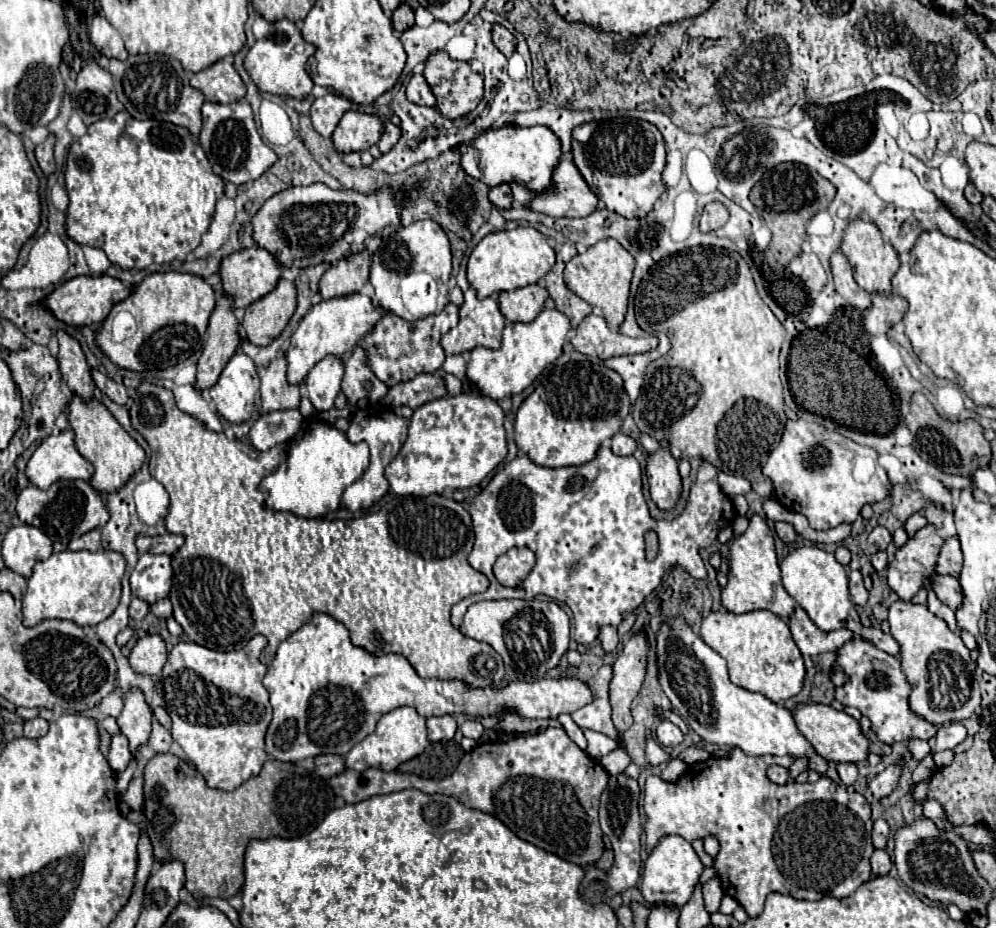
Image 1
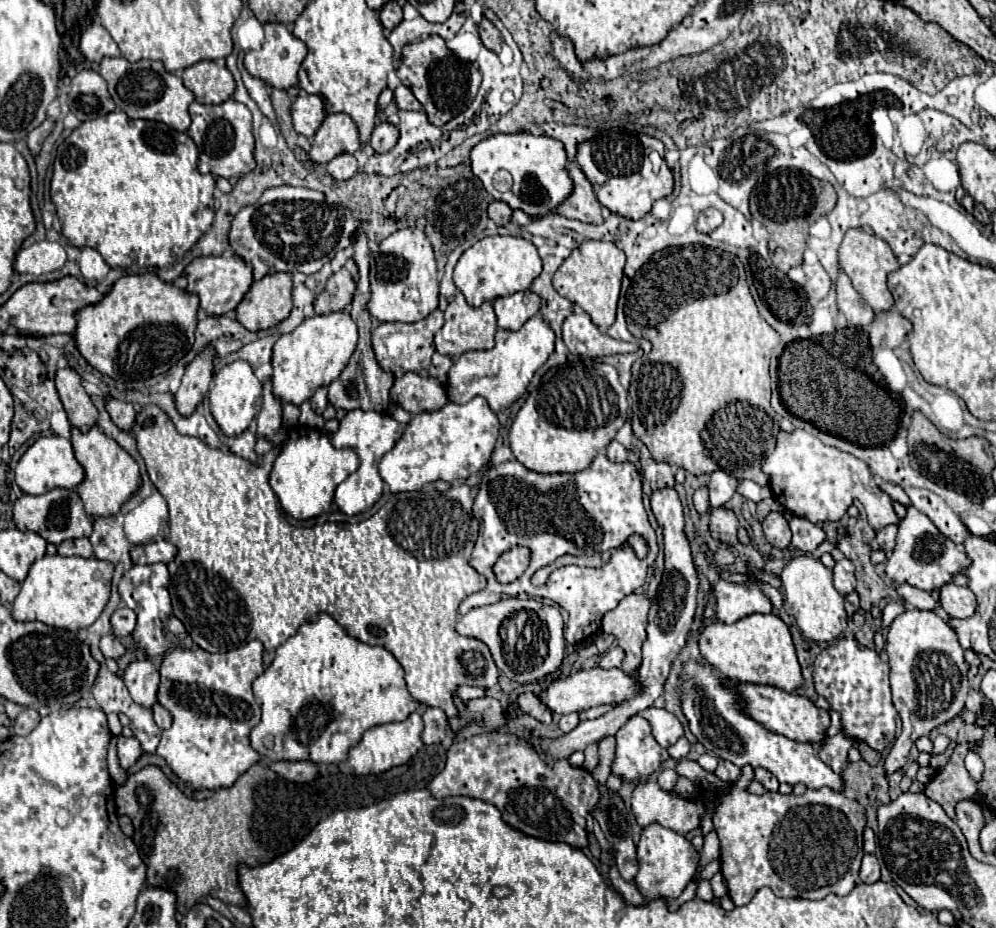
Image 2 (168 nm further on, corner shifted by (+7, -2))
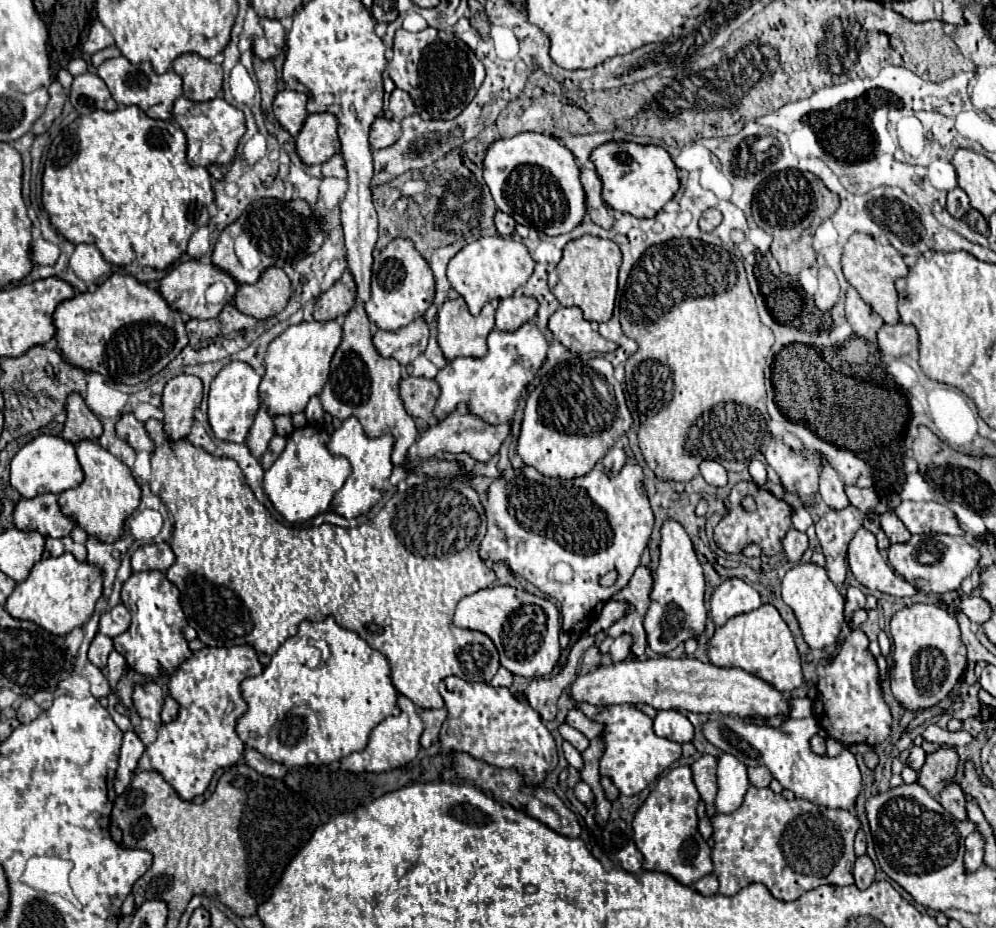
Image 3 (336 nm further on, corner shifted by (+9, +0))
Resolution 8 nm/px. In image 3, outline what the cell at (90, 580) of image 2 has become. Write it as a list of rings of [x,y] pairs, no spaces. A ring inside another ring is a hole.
[[[71,553],[41,559],[33,565],[29,577],[17,583],[5,603],[5,609],[15,619],[27,619],[55,635],[67,635],[75,627],[83,627],[93,615],[95,603],[103,593],[103,571],[91,563],[77,561]]]

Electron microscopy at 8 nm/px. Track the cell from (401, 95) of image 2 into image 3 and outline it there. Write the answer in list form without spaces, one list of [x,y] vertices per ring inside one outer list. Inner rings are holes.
[[[395,89],[391,93],[391,97],[389,97],[389,109],[391,109],[395,121],[401,121],[401,119],[405,119],[405,117],[409,117],[409,115],[415,113],[415,105],[413,105],[409,93],[405,93],[401,89]]]

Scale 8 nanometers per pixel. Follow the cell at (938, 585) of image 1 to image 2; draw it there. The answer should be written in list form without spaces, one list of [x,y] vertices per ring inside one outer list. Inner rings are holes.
[[[949,583],[941,587],[941,605],[951,617],[967,619],[975,613],[977,599],[969,587],[957,587],[955,583]]]

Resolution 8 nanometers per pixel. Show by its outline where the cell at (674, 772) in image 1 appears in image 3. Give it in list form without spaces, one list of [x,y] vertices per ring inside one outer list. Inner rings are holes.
[[[687,765],[673,767],[659,777],[657,785],[633,819],[633,839],[637,849],[645,857],[645,871],[667,873],[681,885],[693,885],[697,879],[713,873],[711,849],[697,831],[697,803],[699,793]]]

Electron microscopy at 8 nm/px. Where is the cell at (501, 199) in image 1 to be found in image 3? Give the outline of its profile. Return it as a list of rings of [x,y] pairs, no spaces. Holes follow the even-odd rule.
[[[503,211],[495,213],[495,227],[499,231],[499,235],[511,235],[515,231],[515,219]]]

